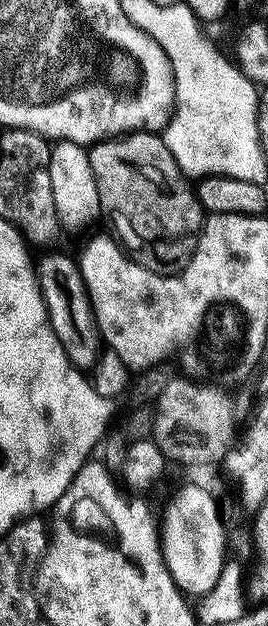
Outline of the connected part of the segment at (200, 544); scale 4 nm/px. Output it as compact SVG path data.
M186 484L171 498L162 517L163 560L174 584L190 598L203 598L209 594L226 563L226 536L215 512L214 500L204 487Z

